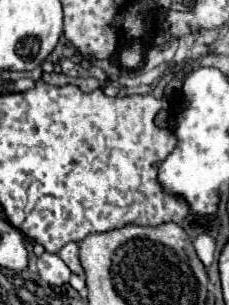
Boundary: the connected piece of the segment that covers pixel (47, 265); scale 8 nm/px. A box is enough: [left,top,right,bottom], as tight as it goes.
[38,252,72,286]

